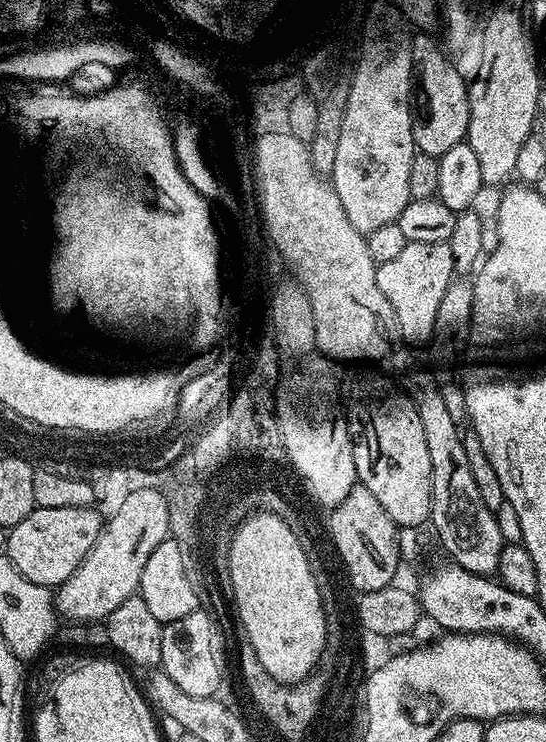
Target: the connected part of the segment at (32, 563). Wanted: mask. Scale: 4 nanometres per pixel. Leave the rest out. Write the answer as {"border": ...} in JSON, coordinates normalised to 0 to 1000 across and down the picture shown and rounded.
{"border":[[[64,683],[57,695],[42,698],[13,718],[11,748],[42,776],[55,779],[55,784],[103,795],[147,767],[147,760],[165,747],[185,716],[187,695],[181,689]]]}

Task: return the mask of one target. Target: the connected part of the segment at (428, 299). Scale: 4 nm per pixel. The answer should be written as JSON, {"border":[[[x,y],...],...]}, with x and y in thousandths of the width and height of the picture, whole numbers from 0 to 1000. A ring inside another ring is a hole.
{"border":[[[795,326],[747,327],[744,337],[734,337],[720,350],[692,357],[692,387],[700,389],[700,396],[707,396],[714,412],[722,412],[722,429],[729,429],[729,445],[742,464],[782,465],[789,460],[802,411],[810,408],[810,396],[817,396],[817,385],[824,385],[832,376],[833,364],[824,332]]]}

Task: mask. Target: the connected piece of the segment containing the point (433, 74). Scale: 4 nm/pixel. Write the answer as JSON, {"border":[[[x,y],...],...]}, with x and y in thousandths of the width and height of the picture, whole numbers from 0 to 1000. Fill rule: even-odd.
{"border":[[[762,46],[755,57],[755,96],[758,98],[758,155],[755,179],[764,205],[806,212],[824,197],[852,193],[861,164],[859,109],[821,82],[822,71],[799,61],[791,46]]]}

